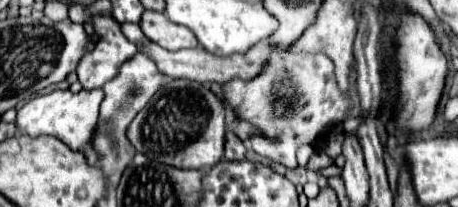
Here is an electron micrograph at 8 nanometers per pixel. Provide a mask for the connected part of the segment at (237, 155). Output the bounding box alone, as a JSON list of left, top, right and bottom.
[225,130,245,160]

